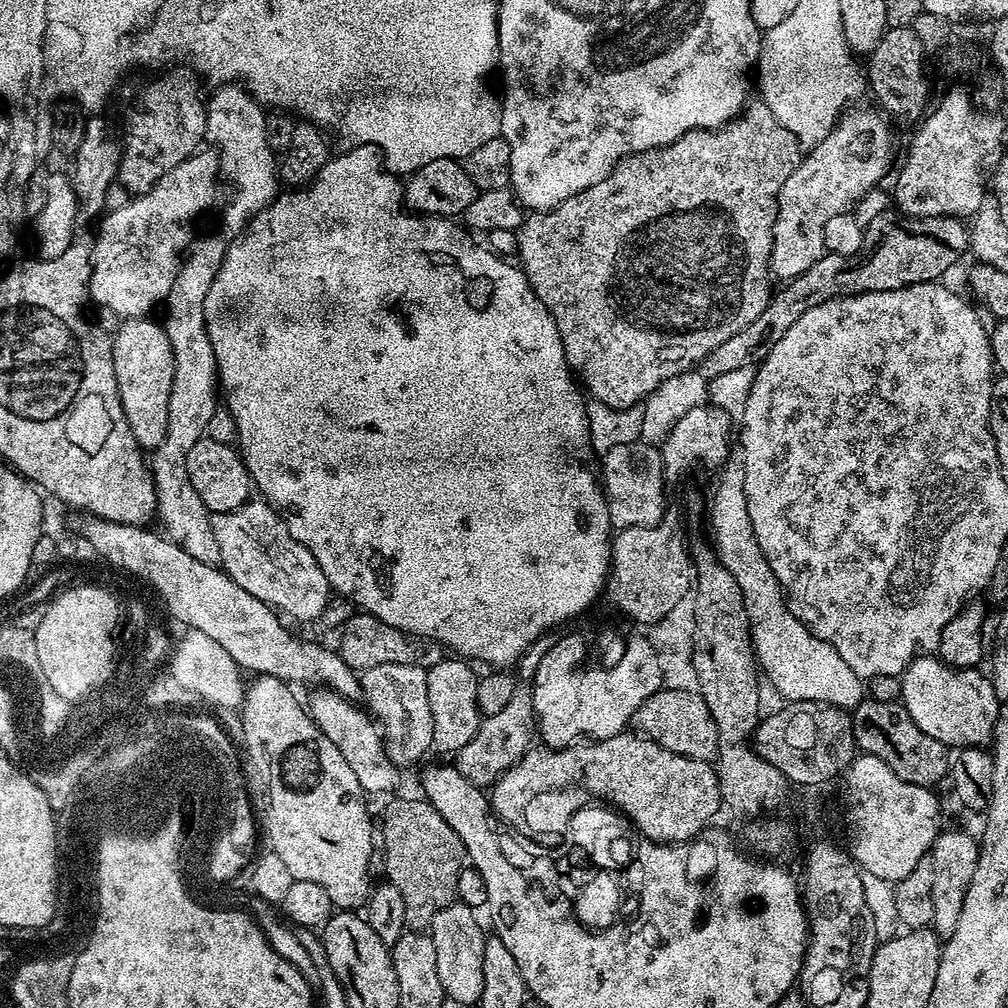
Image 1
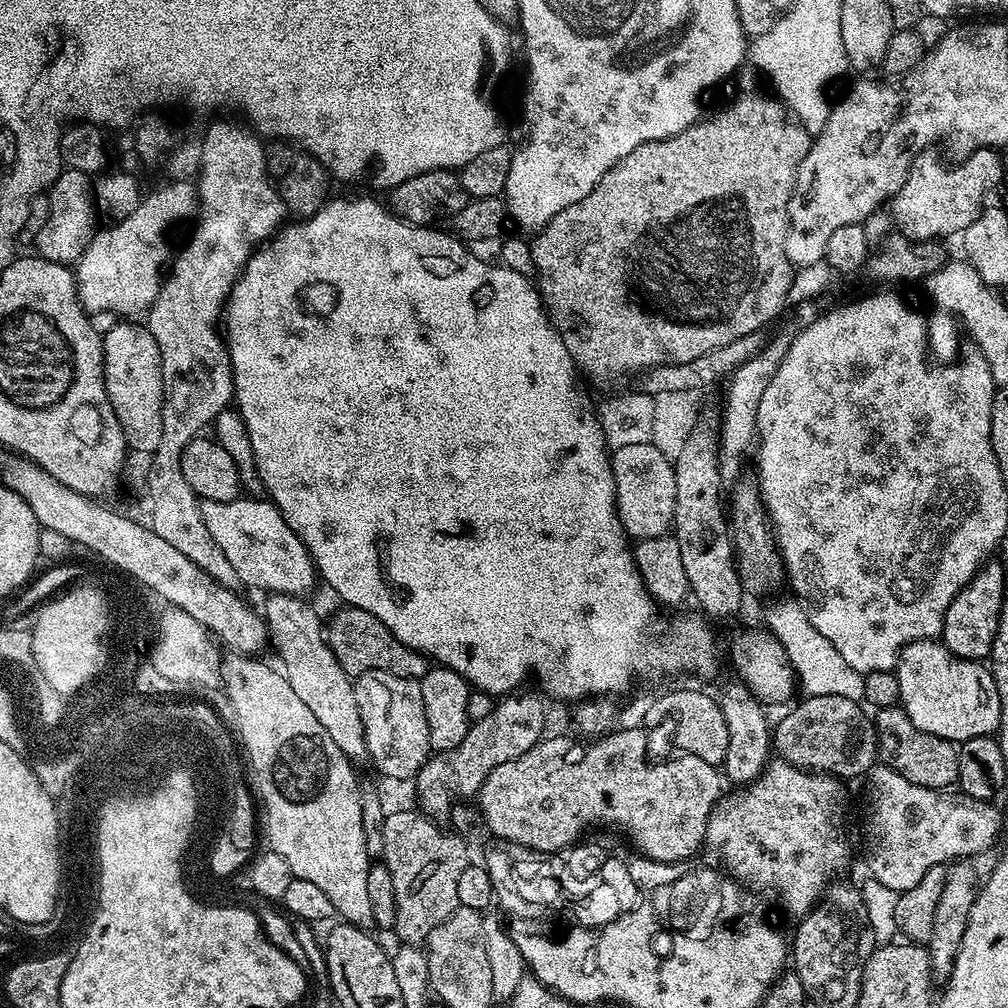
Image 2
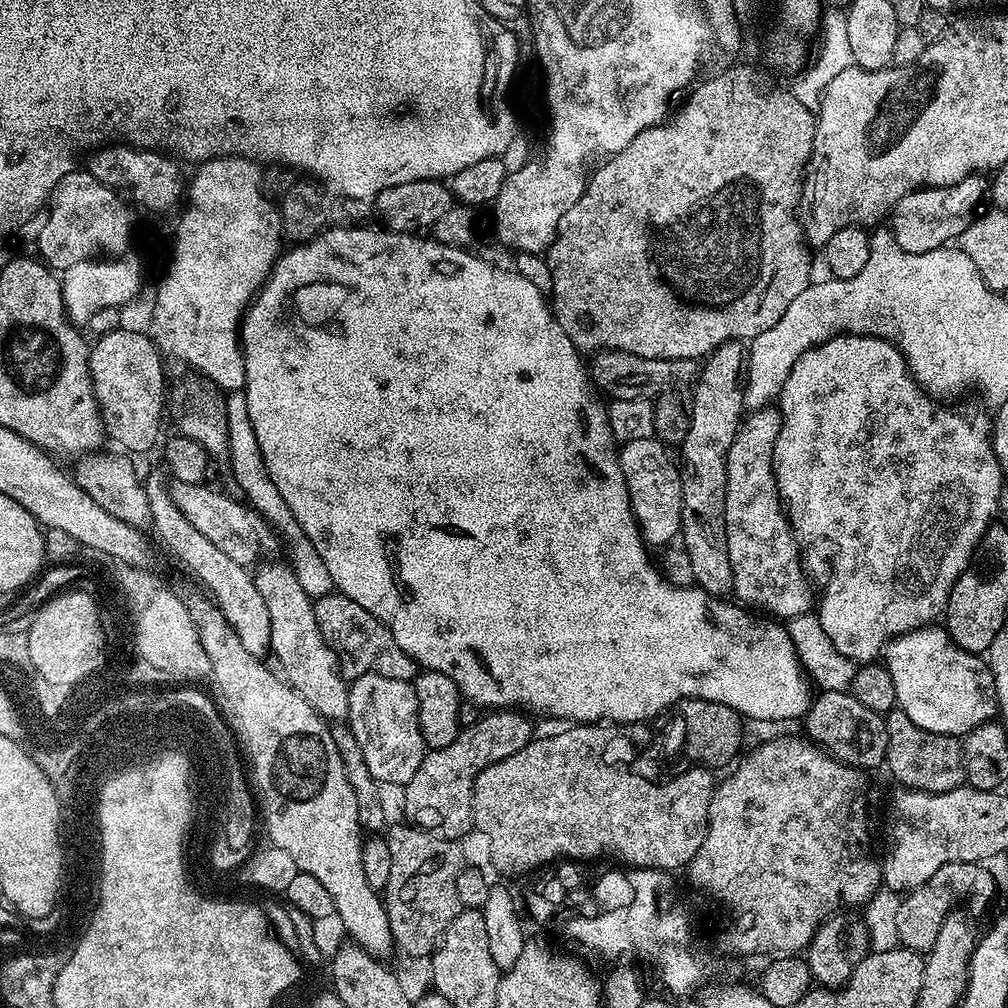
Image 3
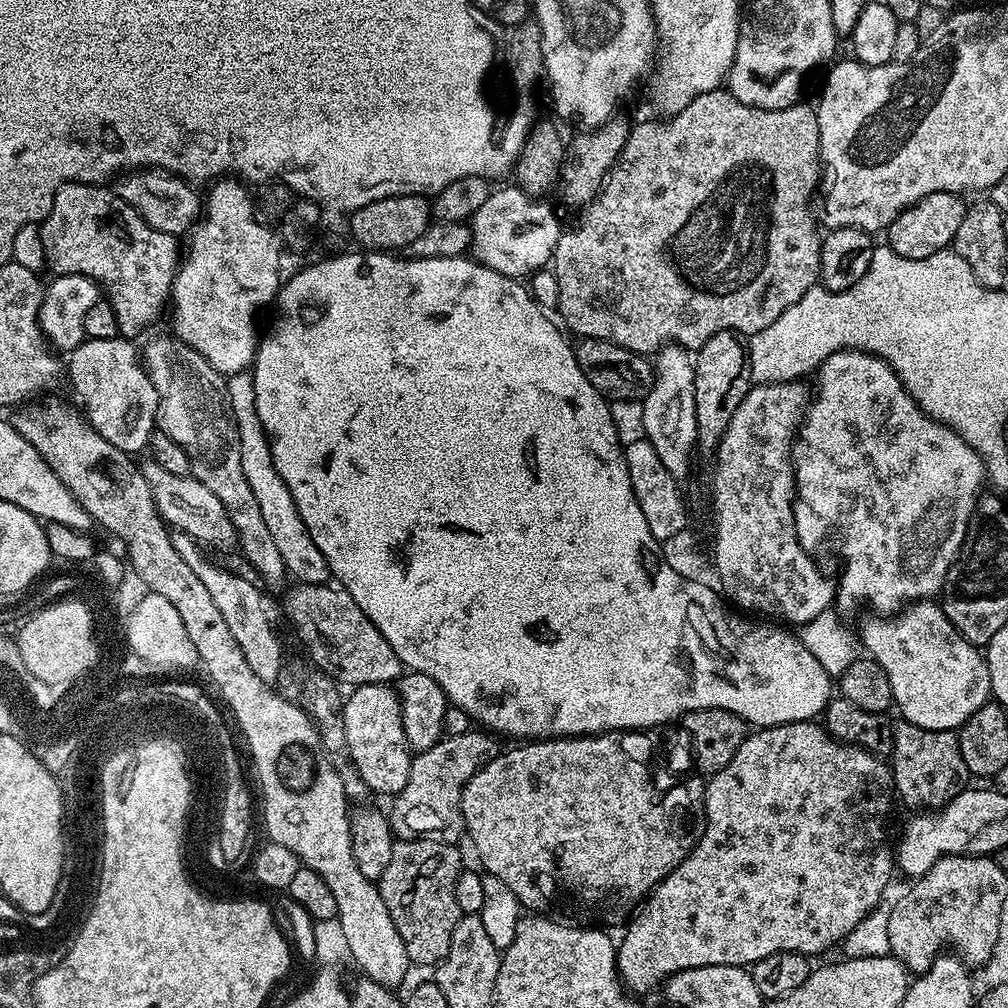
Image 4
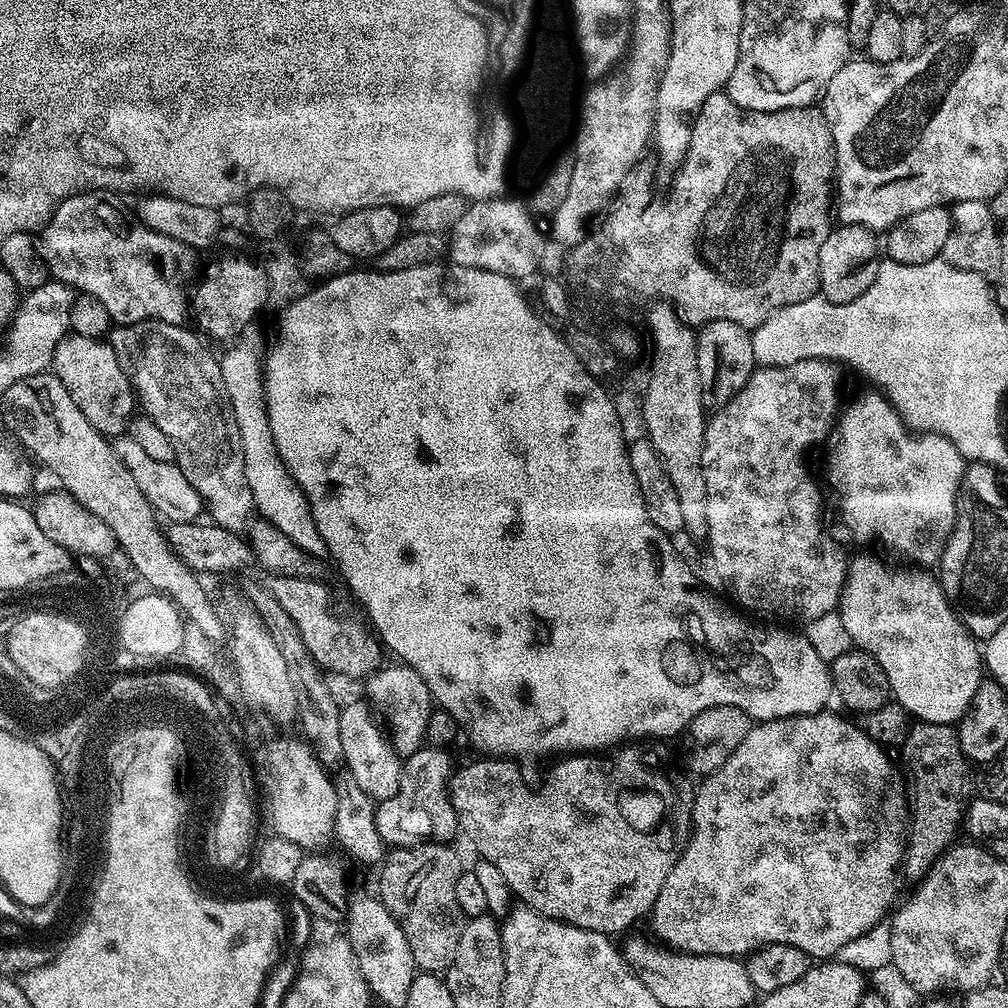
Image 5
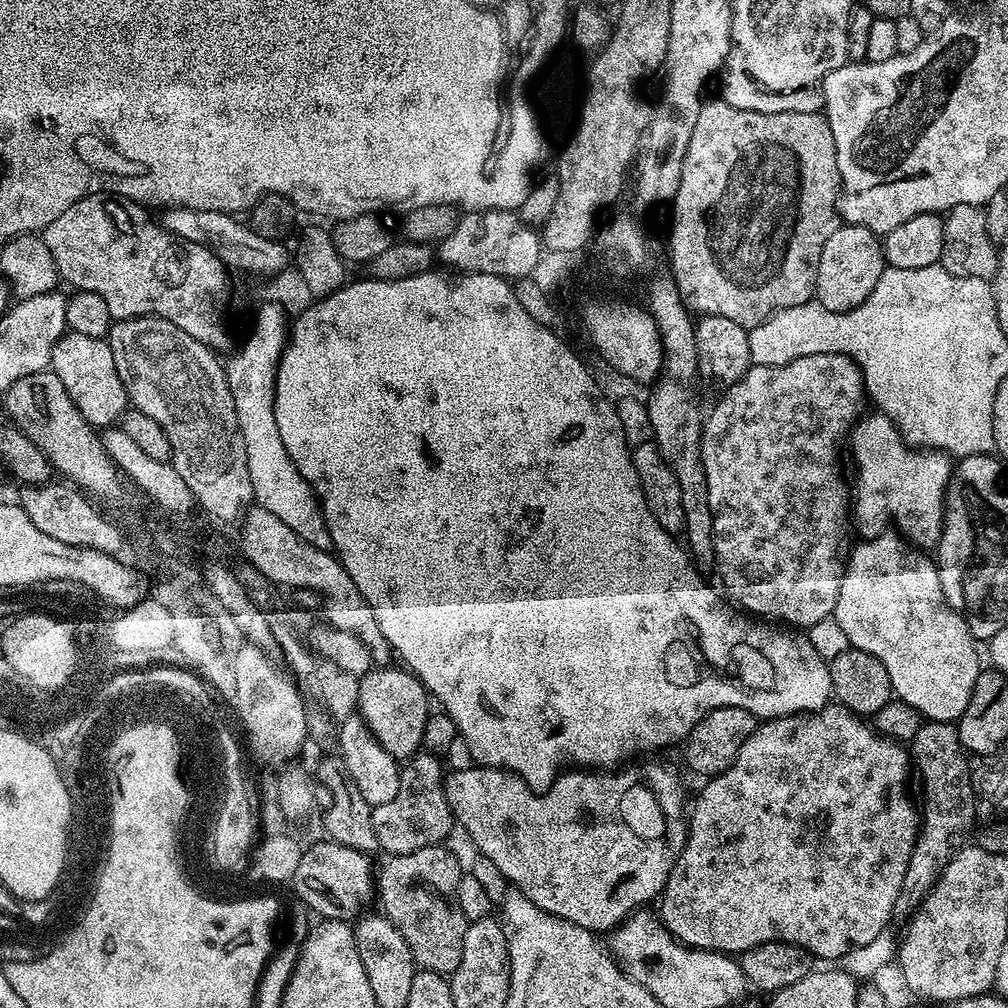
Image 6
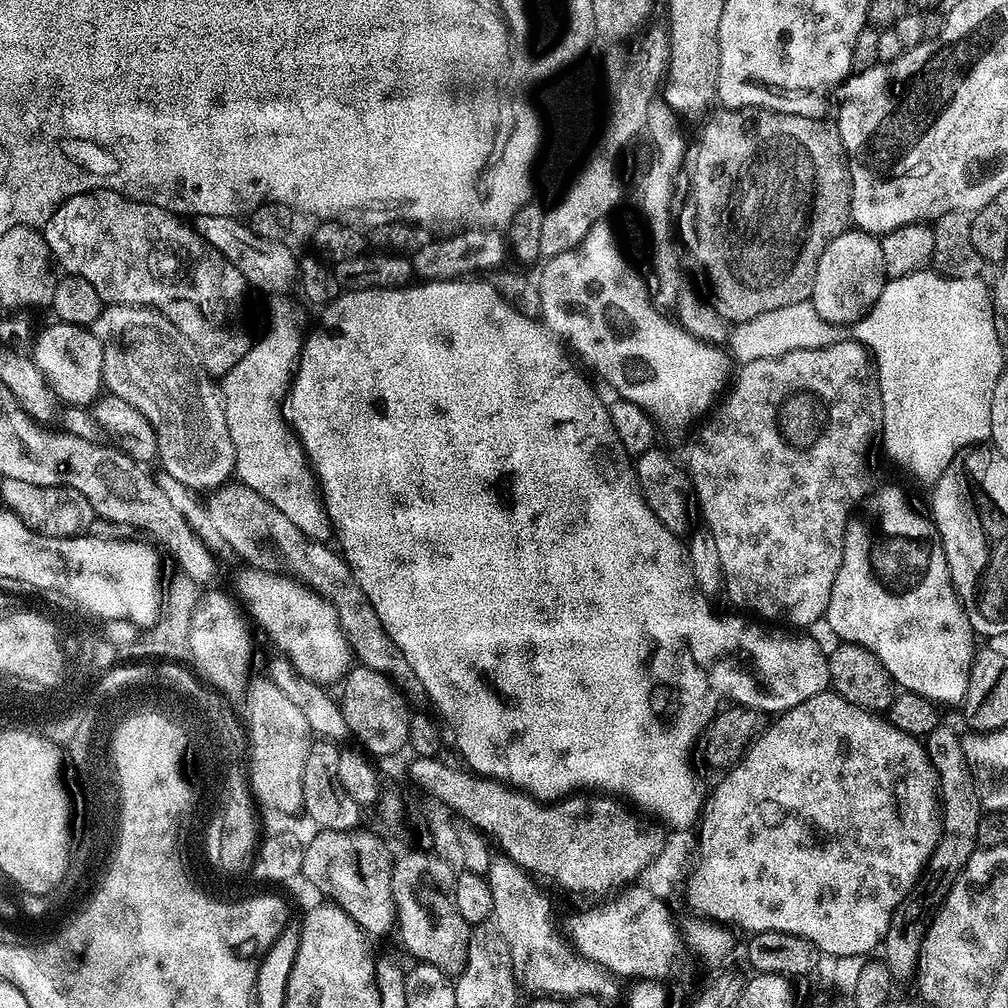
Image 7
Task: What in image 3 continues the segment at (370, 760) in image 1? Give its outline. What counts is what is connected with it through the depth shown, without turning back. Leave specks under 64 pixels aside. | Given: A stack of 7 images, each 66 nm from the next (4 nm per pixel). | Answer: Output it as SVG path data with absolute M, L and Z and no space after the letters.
M257 567L254 572L258 594L262 594L262 602L266 602L266 610L270 614L271 655L276 655L283 679L292 685L292 689L321 718L328 722L347 721L349 681L340 675L336 655L332 653L318 630L318 622L312 609L313 597L308 596L306 590L302 590L302 586L298 586L298 578L294 578L291 567L283 567Z

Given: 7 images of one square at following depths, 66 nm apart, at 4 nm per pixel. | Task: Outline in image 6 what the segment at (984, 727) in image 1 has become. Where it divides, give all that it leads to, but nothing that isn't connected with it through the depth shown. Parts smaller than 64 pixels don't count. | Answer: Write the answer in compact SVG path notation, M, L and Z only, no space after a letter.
M885 534L882 536L861 539L859 541L861 544L858 545L853 552L851 549L851 551L847 553L846 563L844 565L844 577L840 583L840 589L838 590L838 602L836 603L834 615L838 622L838 626L842 626L842 630L845 632L851 647L862 650L866 654L874 654L874 658L878 658L878 662L882 662L882 666L886 666L886 674L890 674L892 690L898 699L902 702L906 702L910 706L914 706L914 710L918 710L921 717L927 718L928 720L956 722L959 721L960 715L966 710L966 706L970 702L970 694L974 690L974 686L978 682L978 678L982 671L982 665L980 665L980 652L976 649L976 647L978 647L978 641L968 629L968 624L965 622L963 616L961 616L960 613L955 612L946 602L946 598L942 594L940 569L937 568L935 559L933 559L927 551L921 550L911 543L905 542L899 535L896 536Z

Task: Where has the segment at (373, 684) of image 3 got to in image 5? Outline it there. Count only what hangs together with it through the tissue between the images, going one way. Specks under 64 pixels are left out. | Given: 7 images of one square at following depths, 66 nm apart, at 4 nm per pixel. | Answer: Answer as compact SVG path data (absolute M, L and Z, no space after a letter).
M359 699L341 707L340 716L339 733L347 775L354 782L358 782L362 790L366 790L370 799L379 802L392 798L399 788L402 757L393 750L392 741L382 727L373 705Z

